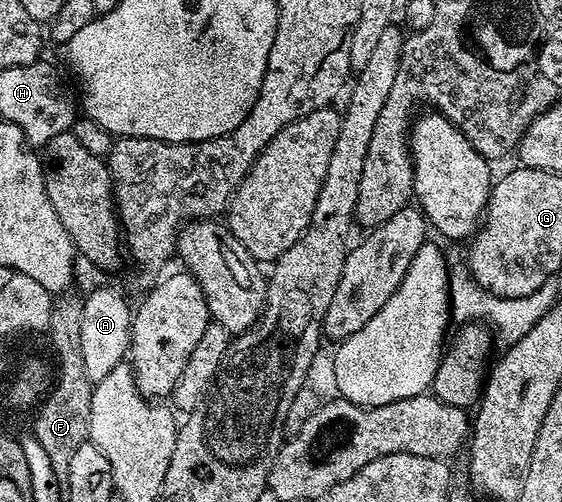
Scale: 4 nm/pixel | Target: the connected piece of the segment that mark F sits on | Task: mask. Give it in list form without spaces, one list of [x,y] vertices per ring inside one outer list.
[[[74,290],[57,294],[52,299],[50,308],[50,324],[47,337],[52,337],[52,350],[56,353],[56,362],[60,365],[60,376],[55,379],[50,393],[35,411],[36,423],[30,428],[38,443],[42,444],[50,456],[51,467],[57,472],[67,471],[70,456],[78,452],[78,448],[89,441],[88,421],[90,420],[90,400],[94,383],[87,378],[83,363],[81,323],[84,298]]]

